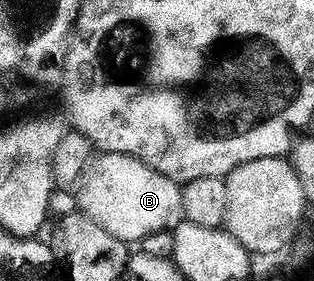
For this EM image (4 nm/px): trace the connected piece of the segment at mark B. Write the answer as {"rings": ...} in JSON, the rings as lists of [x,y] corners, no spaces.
{"rings":[[[121,153],[97,156],[90,174],[83,182],[83,189],[84,214],[94,219],[98,227],[106,227],[110,235],[125,243],[139,243],[154,231],[175,230],[184,220],[181,186],[136,157],[127,157]]]}

